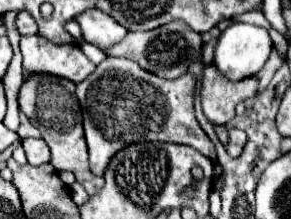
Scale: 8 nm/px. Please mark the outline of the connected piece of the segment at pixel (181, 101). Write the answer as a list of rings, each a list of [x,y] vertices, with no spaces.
[[[106,58],[84,82],[76,86],[84,116],[84,134],[90,154],[90,170],[102,176],[110,156],[130,142],[160,140],[186,144],[200,150],[210,160],[216,158],[214,144],[204,134],[194,116],[196,76],[186,72],[176,80],[164,80],[150,74],[128,58]]]

